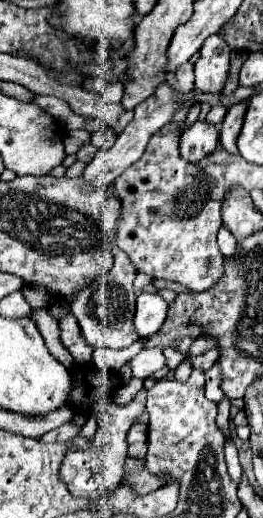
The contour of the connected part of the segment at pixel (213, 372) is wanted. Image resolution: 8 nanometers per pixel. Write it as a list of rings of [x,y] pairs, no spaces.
[[[215,363],[205,373],[205,379],[207,379],[207,399],[219,403],[223,399],[223,391],[221,391],[221,367],[219,367],[219,363]]]

